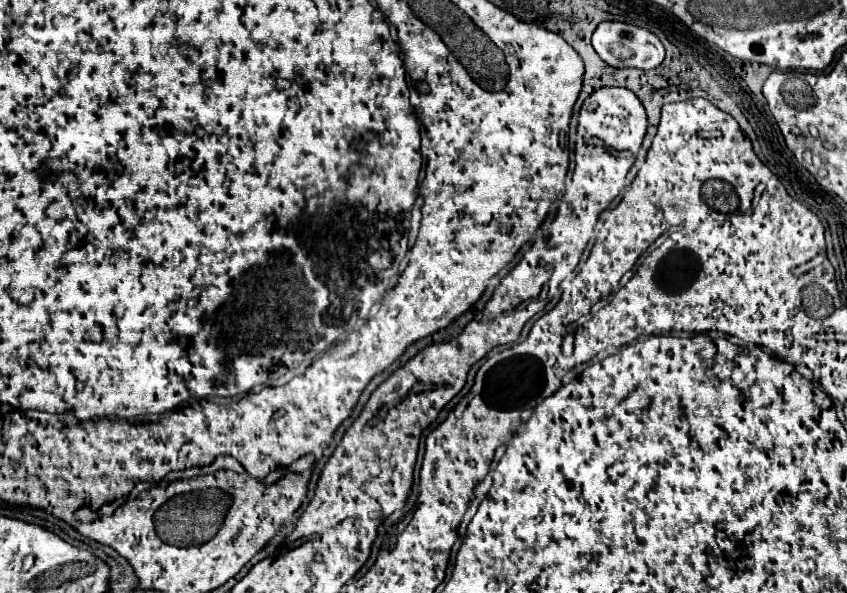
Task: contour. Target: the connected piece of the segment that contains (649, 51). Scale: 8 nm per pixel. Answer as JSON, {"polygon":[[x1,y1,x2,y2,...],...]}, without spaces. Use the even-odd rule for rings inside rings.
{"polygon":[[603,21,597,25,593,33,593,49,599,57,609,63,611,67,637,67,637,69,655,69,665,59,665,49,657,35,647,29,627,25,621,21]]}

